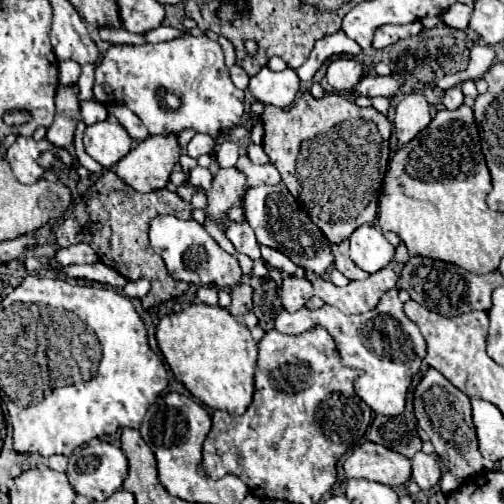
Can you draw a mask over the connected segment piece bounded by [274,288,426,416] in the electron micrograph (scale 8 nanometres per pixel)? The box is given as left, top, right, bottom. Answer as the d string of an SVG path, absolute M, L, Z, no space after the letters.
M392 288L388 290L380 304L370 310L370 312L364 312L364 314L342 314L338 308L334 306L328 306L324 304L322 308L318 310L310 310L306 306L302 306L298 312L286 312L282 310L276 320L274 320L274 328L278 332L284 332L284 334L302 334L306 330L310 330L312 326L324 326L328 330L328 334L334 338L336 342L336 348L342 356L342 362L350 368L360 368L364 370L366 374L362 374L354 381L354 390L376 414L384 414L384 416L398 416L402 414L404 410L404 404L406 404L406 392L408 392L408 386L412 382L412 376L418 374L420 370L420 364L422 364L422 358L426 356L426 342L418 330L418 326L404 314L404 304L398 300L398 288Z

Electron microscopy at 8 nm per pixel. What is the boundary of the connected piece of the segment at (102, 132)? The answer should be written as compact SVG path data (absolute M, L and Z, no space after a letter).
M114 118L104 122L96 122L84 132L84 148L86 152L104 168L112 168L130 152L132 140L124 126Z

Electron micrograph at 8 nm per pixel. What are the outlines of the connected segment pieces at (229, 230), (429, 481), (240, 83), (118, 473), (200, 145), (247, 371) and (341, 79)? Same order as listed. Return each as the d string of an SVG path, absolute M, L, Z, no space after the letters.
M228 222L226 224L226 236L236 246L238 252L250 256L252 260L260 260L260 244L256 242L256 236L254 236L248 222L242 222L242 224Z
M416 452L416 456L412 458L412 480L422 490L436 488L436 484L440 482L440 474L442 474L442 470L440 470L440 464L438 464L436 456Z
M236 64L230 68L230 80L232 80L234 86L240 88L240 90L246 90L246 88L248 88L248 74L246 74L240 66L236 66Z
M100 440L78 448L68 458L68 468L66 468L66 476L72 484L72 488L78 494L92 498L92 500L106 500L108 496L112 496L122 486L126 474L128 474L128 460L124 456L124 452L118 445L100 442Z
M196 134L190 144L186 146L186 154L192 156L192 158L198 158L202 154L214 154L214 148L216 148L216 140L208 134Z
M200 302L162 316L156 328L156 340L176 380L182 382L194 398L214 410L226 410L236 416L246 412L254 392L258 346L250 330L226 308Z
M336 58L330 62L326 80L338 92L350 92L364 76L364 66L354 58Z

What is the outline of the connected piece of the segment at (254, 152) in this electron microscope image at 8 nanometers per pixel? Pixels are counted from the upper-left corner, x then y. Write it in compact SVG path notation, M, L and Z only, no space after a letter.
M250 144L250 146L248 146L248 158L250 158L254 164L268 164L268 156L266 156L266 152L262 150L260 144Z

